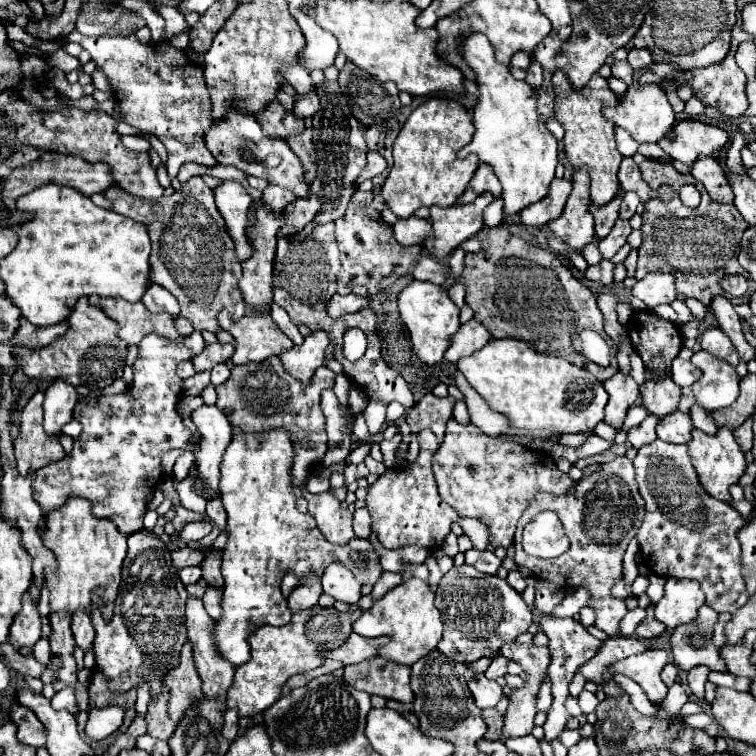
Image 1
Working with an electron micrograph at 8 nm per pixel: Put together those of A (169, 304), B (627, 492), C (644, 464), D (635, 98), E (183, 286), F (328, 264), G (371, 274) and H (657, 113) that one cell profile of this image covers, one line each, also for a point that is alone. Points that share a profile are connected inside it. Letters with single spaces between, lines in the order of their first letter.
A
B
C
D H
E
F
G

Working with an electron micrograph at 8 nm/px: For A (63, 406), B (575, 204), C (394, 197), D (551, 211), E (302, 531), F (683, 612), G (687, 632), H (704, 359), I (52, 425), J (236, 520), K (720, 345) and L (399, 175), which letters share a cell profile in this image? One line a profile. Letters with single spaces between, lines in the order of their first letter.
A I
B
C L
D
E J
F
G
H
K

